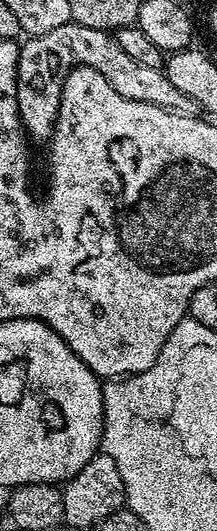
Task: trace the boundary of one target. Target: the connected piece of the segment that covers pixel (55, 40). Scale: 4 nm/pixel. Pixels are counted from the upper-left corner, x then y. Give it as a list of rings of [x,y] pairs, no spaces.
[[[68,22],[60,29],[52,29],[52,33],[36,35],[25,40],[27,43],[20,47],[20,118],[22,126],[29,138],[38,143],[49,144],[54,138],[54,126],[58,123],[58,111],[62,107],[62,94],[64,93],[64,81],[68,73],[77,67],[91,67],[109,81],[112,89],[132,101],[144,101],[148,105],[156,105],[160,109],[175,111],[181,115],[197,116],[200,108],[192,97],[186,97],[172,81],[168,81],[165,70],[162,67],[156,69],[149,65],[140,65],[140,61],[135,61],[120,49],[120,45],[114,39],[113,34],[100,29],[92,29],[88,25],[80,25],[76,22]]]

